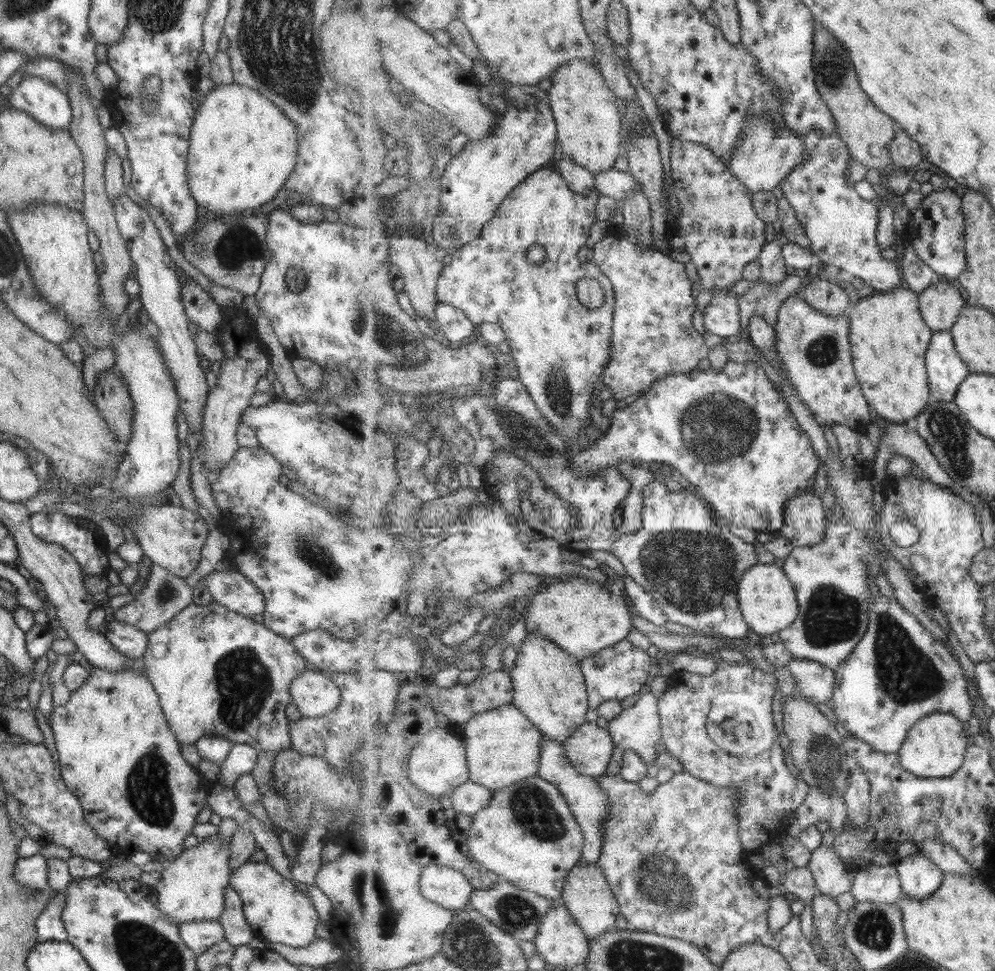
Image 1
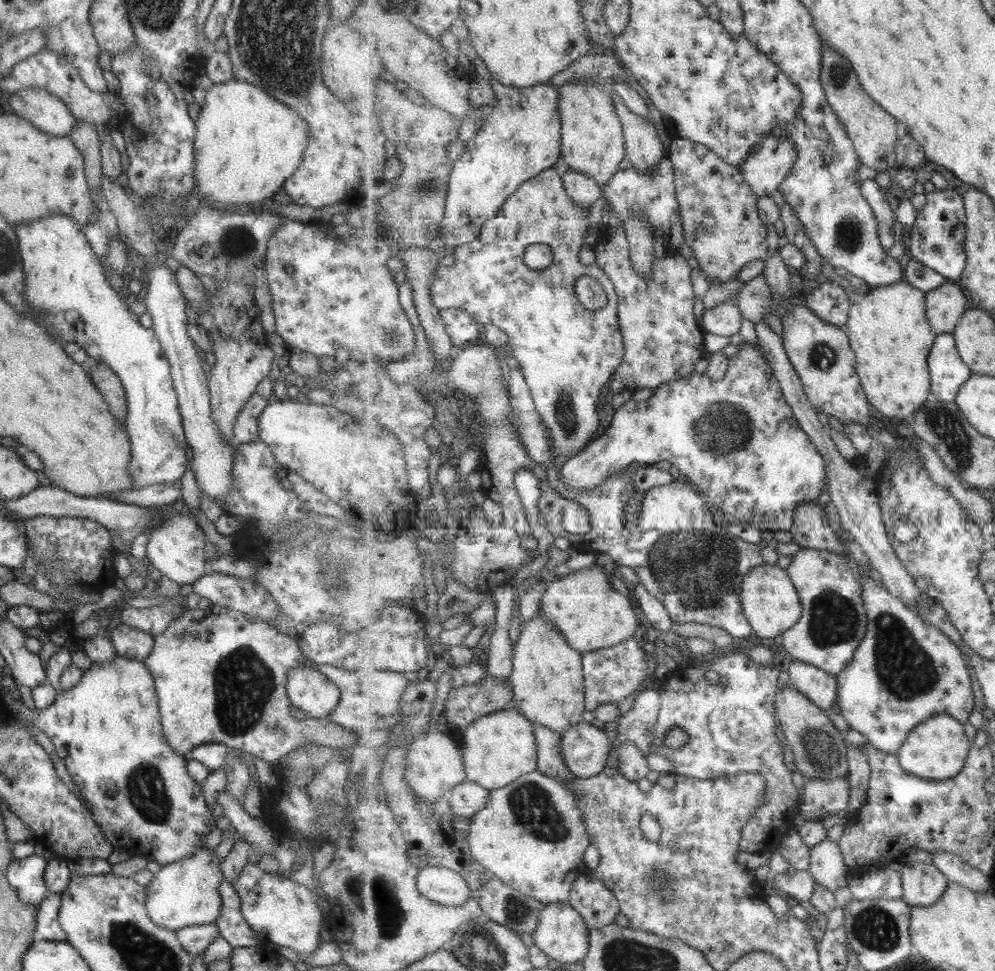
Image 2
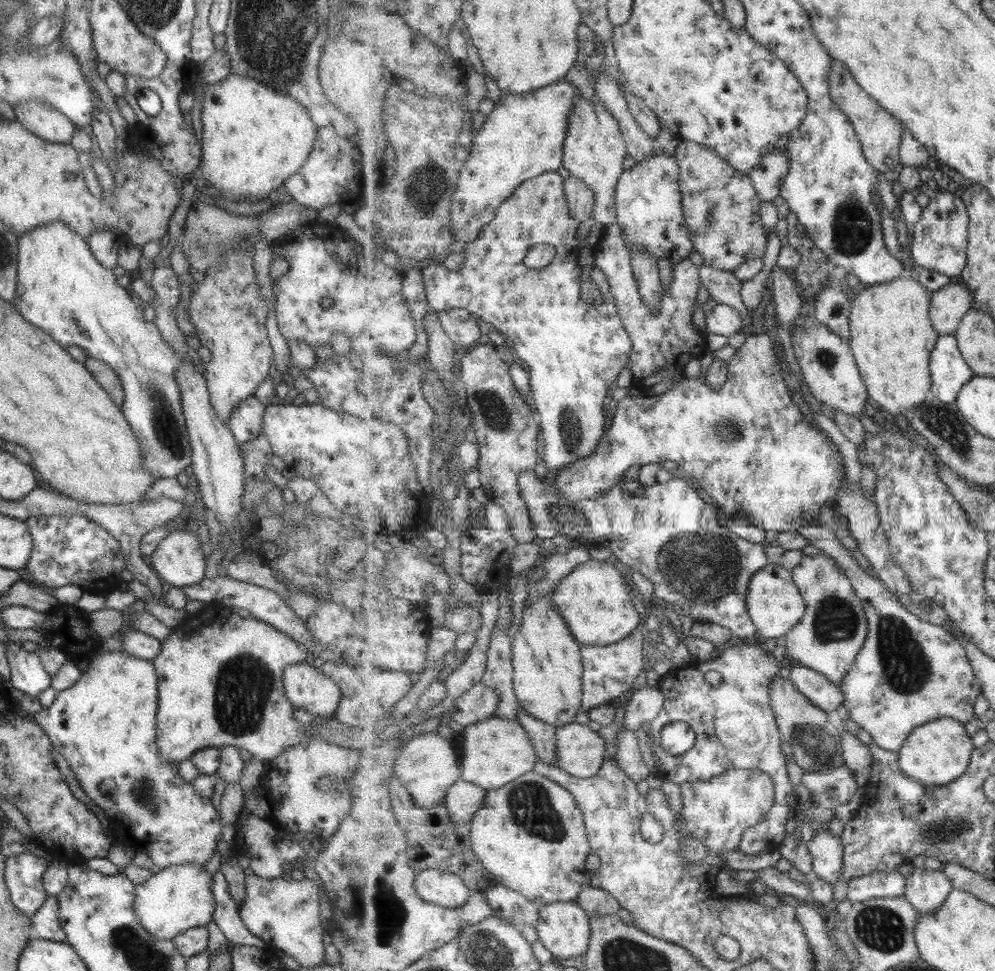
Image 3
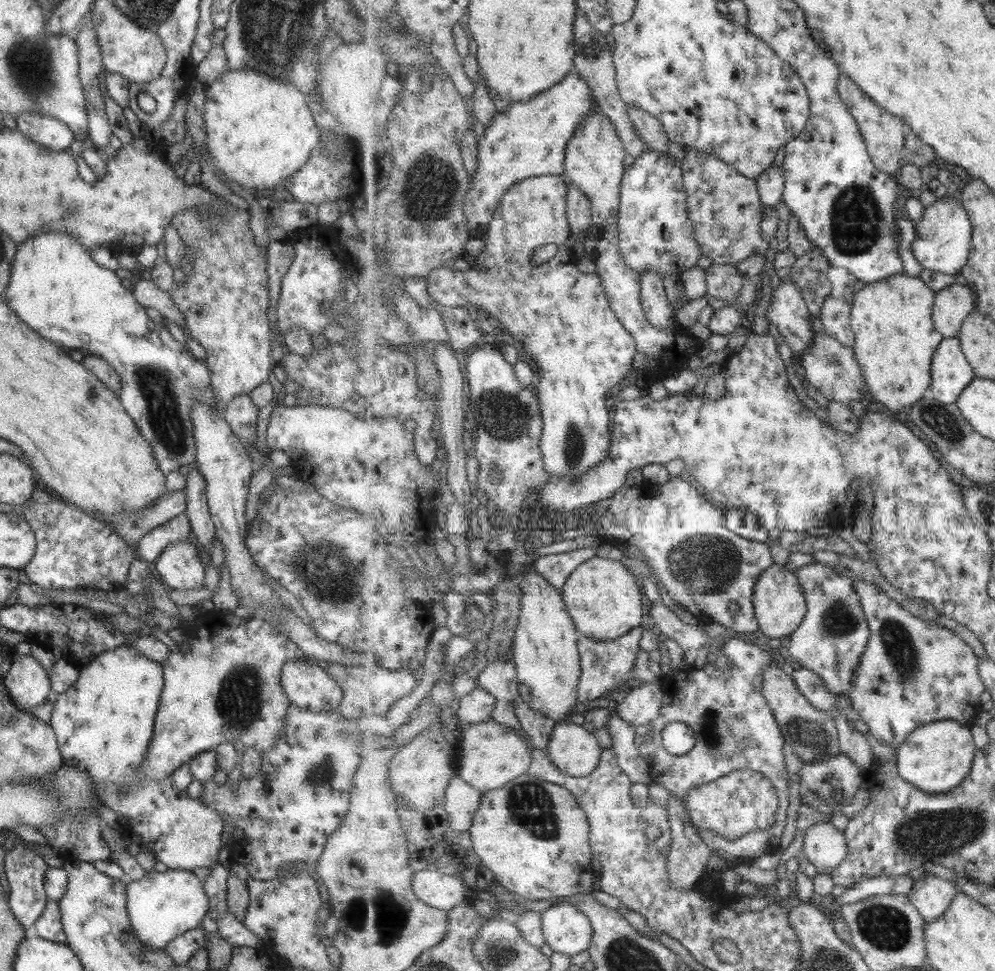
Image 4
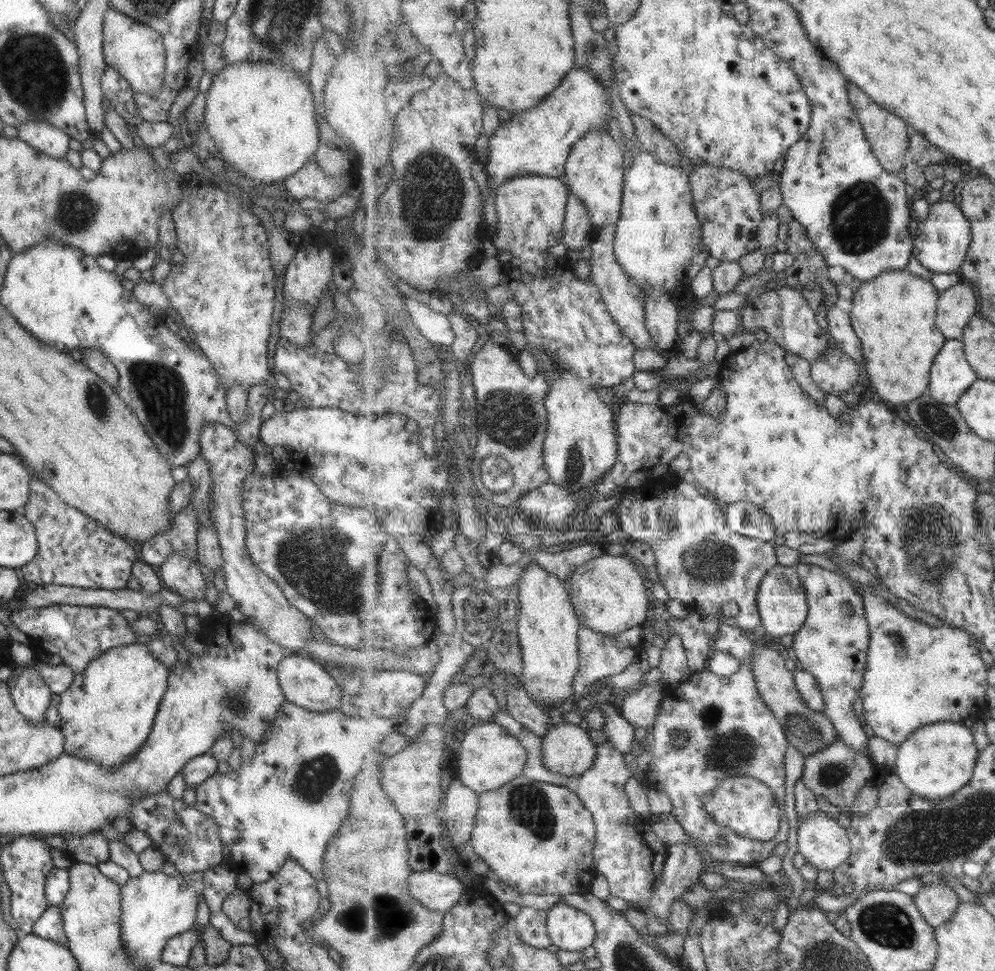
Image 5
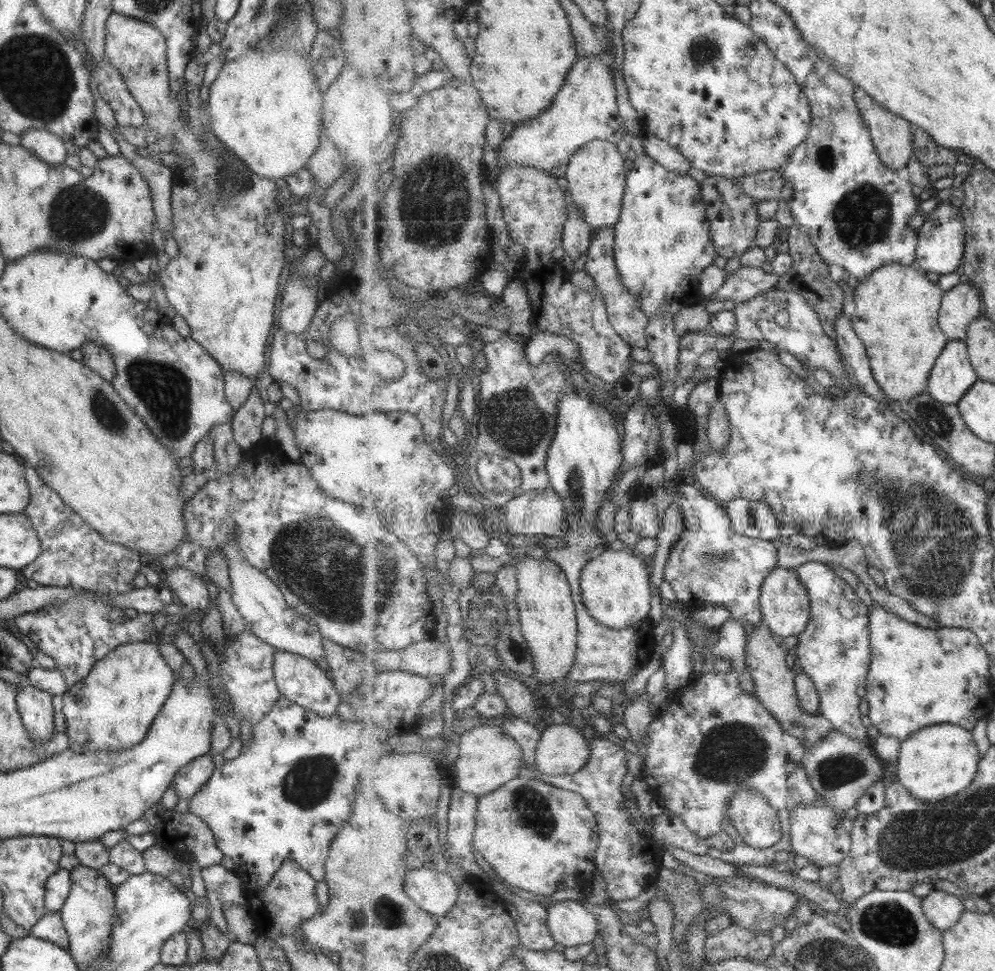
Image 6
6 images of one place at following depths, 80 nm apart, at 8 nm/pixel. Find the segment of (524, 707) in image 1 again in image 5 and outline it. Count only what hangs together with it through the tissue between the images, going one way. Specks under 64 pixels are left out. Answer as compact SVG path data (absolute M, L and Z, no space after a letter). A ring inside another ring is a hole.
M535 560L523 571L520 582L521 614L518 622L518 635L523 649L523 672L519 676L527 694L539 705L545 704L546 710L550 707L557 708L559 704L567 702L575 696L574 678L579 673L580 656L578 632L581 624L575 612L573 603L570 601L569 587L567 582L561 581L557 575L545 571Z

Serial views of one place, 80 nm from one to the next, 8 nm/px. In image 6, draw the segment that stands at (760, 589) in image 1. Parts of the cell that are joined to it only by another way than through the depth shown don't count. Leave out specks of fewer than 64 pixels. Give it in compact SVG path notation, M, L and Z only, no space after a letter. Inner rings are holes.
M779 567L762 584L762 620L768 624L778 637L798 636L805 629L811 618L810 594L802 583L795 569Z

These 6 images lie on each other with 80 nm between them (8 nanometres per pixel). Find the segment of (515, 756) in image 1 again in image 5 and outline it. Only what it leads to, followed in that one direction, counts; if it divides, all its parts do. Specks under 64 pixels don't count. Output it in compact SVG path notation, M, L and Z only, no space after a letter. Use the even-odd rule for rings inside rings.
M491 722L465 724L465 736L457 749L458 779L477 794L497 790L514 780L525 768L528 752L522 742L504 726Z

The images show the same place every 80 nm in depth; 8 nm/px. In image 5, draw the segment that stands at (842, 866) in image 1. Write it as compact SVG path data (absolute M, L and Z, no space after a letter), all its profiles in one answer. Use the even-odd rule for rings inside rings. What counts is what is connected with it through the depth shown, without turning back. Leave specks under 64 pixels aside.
M812 812L797 825L798 851L820 871L838 869L852 853L849 830L826 812Z

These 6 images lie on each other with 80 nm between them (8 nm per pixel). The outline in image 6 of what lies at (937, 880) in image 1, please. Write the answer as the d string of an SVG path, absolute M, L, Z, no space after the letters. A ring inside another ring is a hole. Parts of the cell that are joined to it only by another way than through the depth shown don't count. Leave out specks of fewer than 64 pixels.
M943 890L927 893L922 897L922 904L927 919L942 932L949 928L955 928L965 914L962 899Z

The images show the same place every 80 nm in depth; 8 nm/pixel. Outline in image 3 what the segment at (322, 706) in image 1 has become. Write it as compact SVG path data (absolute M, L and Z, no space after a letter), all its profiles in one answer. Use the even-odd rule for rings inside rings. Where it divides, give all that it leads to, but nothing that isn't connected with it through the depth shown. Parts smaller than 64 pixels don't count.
M305 662L287 665L282 672L282 685L293 708L313 717L331 717L337 709L340 699L338 686L321 670Z

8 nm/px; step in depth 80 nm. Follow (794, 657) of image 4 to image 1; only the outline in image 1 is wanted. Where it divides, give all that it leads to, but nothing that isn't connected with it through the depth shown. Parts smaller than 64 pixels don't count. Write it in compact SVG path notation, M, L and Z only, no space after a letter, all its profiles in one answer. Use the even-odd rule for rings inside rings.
M836 504L826 514L825 538L813 546L795 547L786 557L783 571L795 587L800 613L792 625L778 632L795 658L821 663L835 672L854 652L870 625L872 596L867 577L883 573L878 546L865 537L867 532L853 532L843 516L843 508Z

